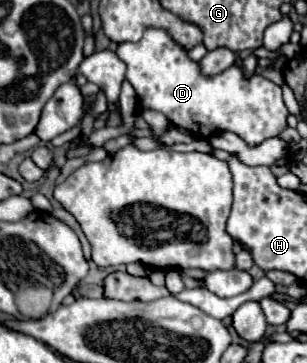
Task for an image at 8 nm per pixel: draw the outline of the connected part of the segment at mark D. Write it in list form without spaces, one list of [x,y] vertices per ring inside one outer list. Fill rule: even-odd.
[[[146,29],[138,43],[120,43],[116,55],[128,67],[126,79],[138,91],[140,107],[164,113],[172,125],[190,131],[198,139],[212,139],[222,131],[232,131],[248,145],[258,145],[264,139],[278,137],[288,127],[288,109],[280,85],[256,73],[248,77],[242,65],[236,63],[218,75],[206,77],[200,63],[192,61],[188,51],[166,29]]]

